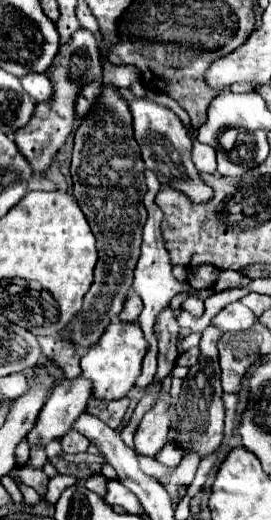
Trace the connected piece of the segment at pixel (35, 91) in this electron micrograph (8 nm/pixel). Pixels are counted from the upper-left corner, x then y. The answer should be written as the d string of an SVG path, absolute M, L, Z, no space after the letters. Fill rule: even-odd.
M25 74L21 78L21 84L23 84L23 90L35 100L35 102L43 102L51 96L51 82L45 74Z

